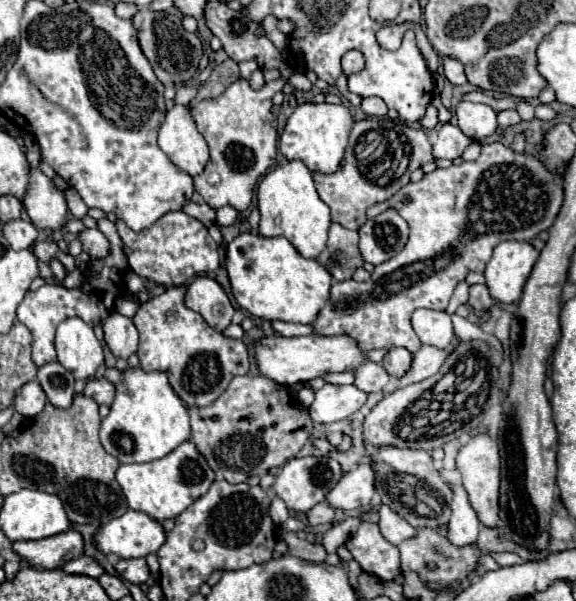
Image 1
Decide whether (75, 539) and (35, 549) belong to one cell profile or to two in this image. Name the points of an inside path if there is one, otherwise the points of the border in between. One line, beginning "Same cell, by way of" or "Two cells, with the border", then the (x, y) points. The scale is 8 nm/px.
Same cell, by way of (55, 544)

